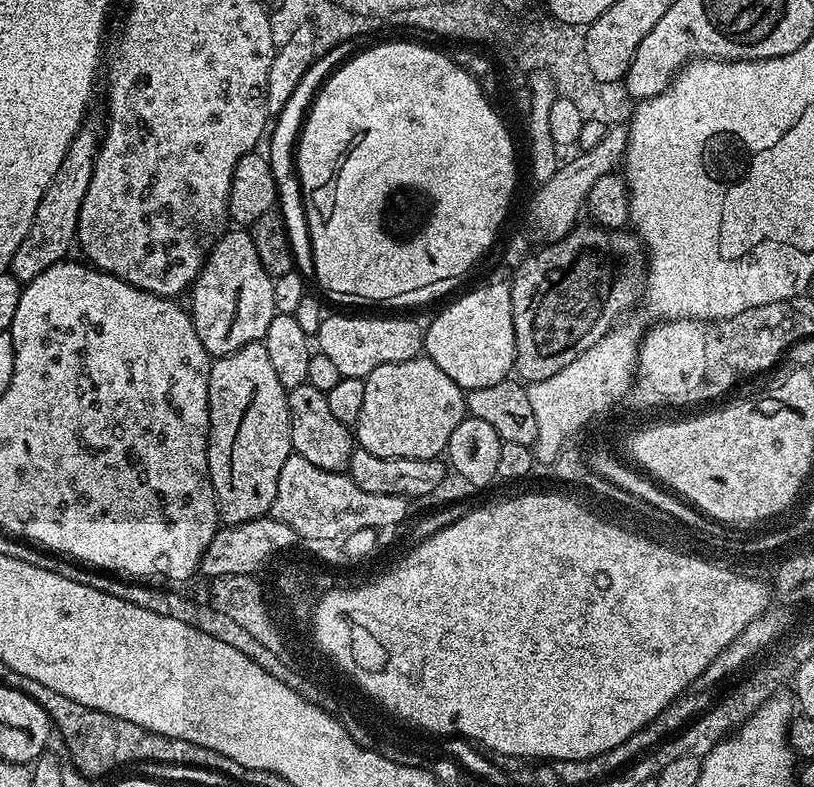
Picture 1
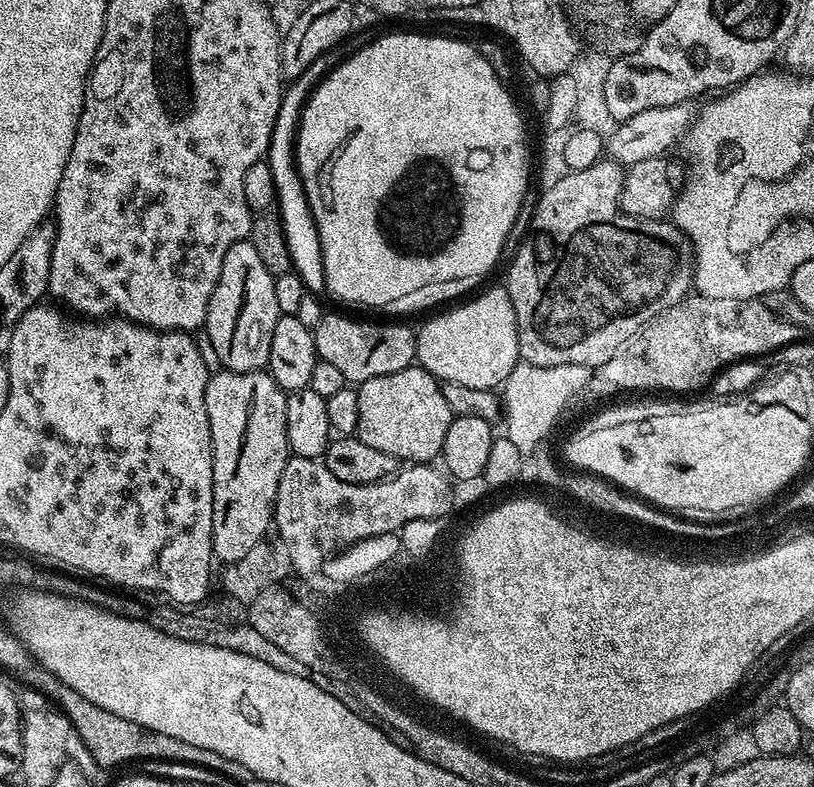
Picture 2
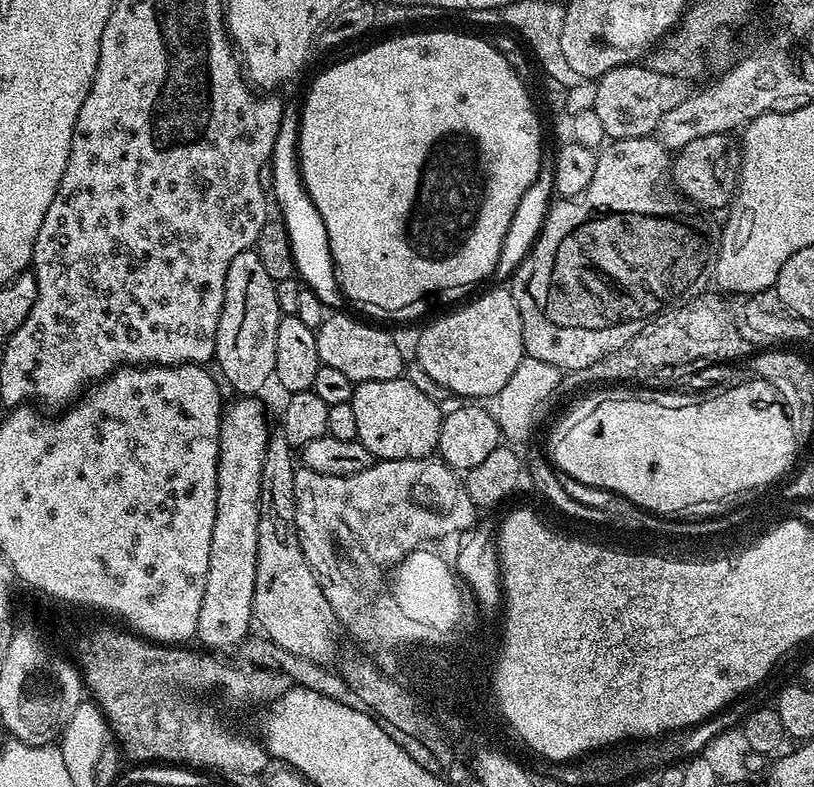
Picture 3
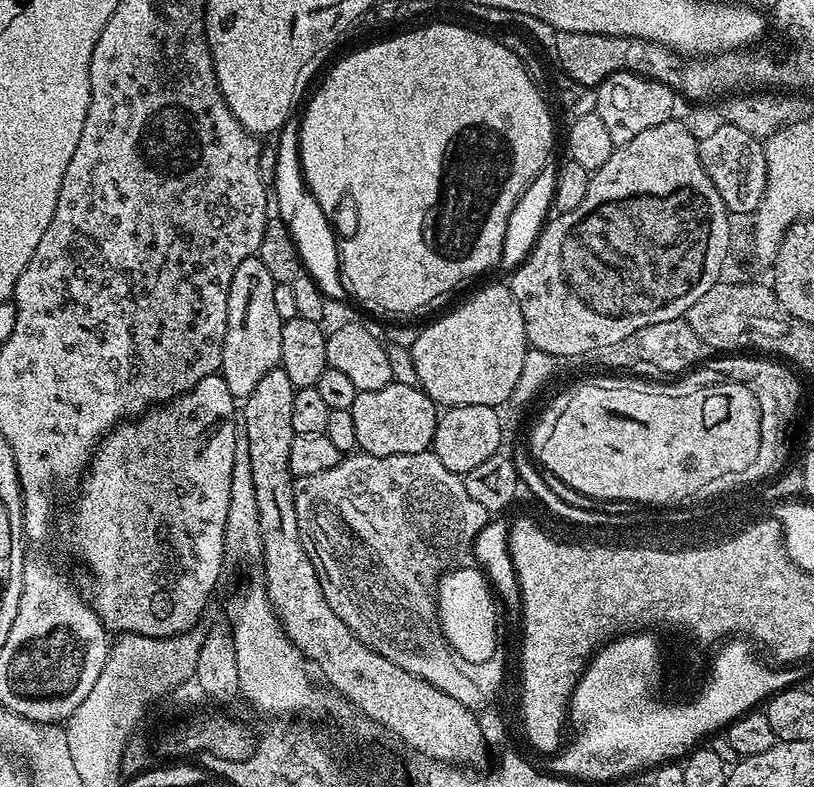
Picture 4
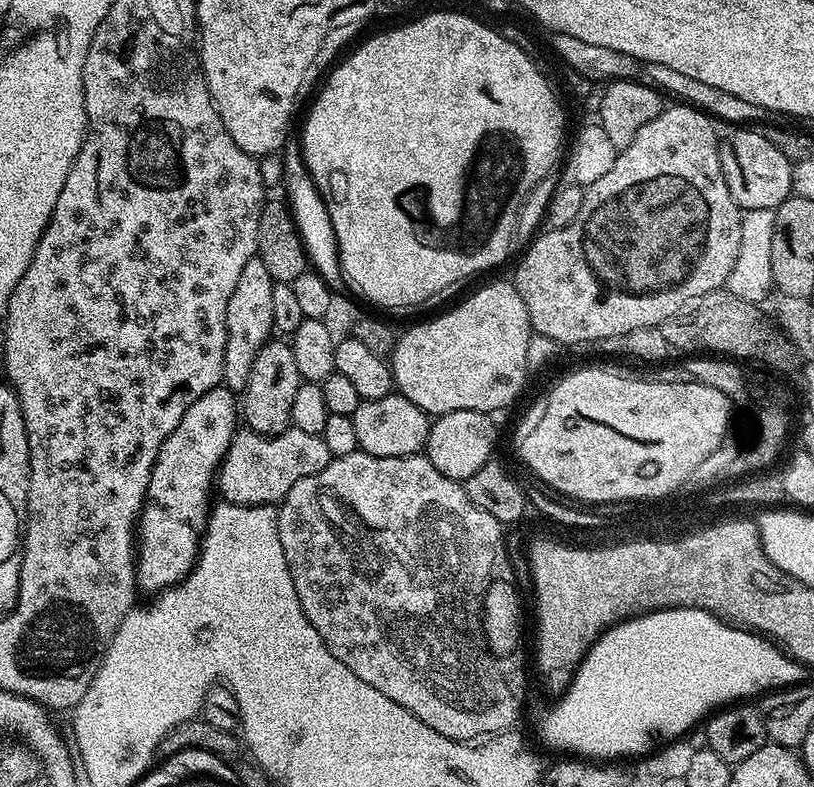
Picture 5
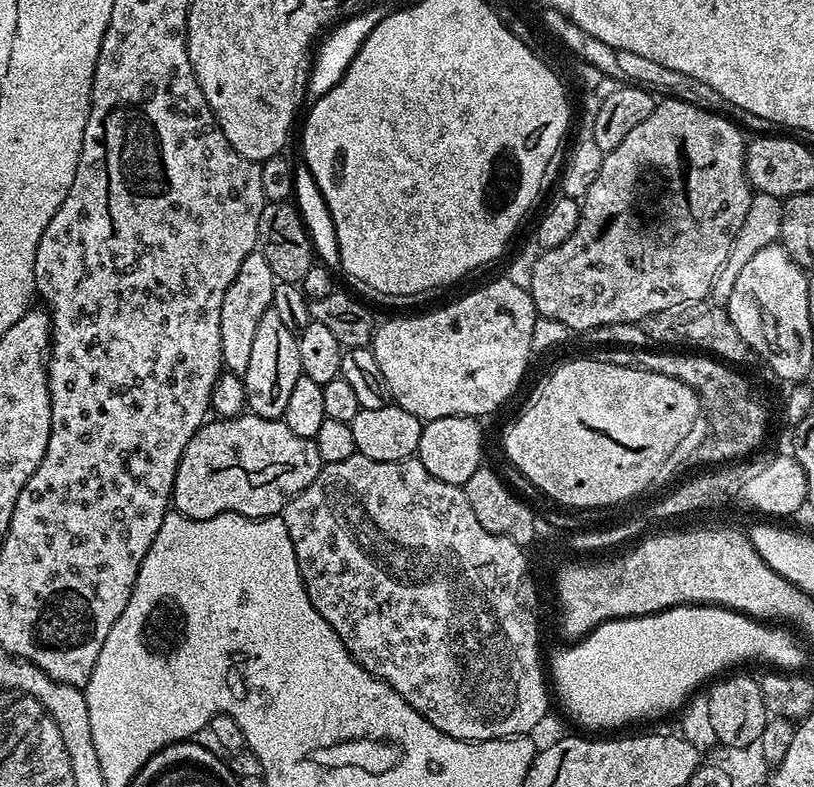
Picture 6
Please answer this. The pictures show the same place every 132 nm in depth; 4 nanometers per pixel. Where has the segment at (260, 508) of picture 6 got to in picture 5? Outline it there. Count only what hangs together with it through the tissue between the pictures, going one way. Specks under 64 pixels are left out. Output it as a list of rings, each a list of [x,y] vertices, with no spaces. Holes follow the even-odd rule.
[[[288,427],[277,436],[263,436],[251,430],[237,431],[220,464],[214,481],[229,504],[279,505],[286,493],[302,478],[318,474],[333,460],[321,434],[306,434],[306,430]]]

